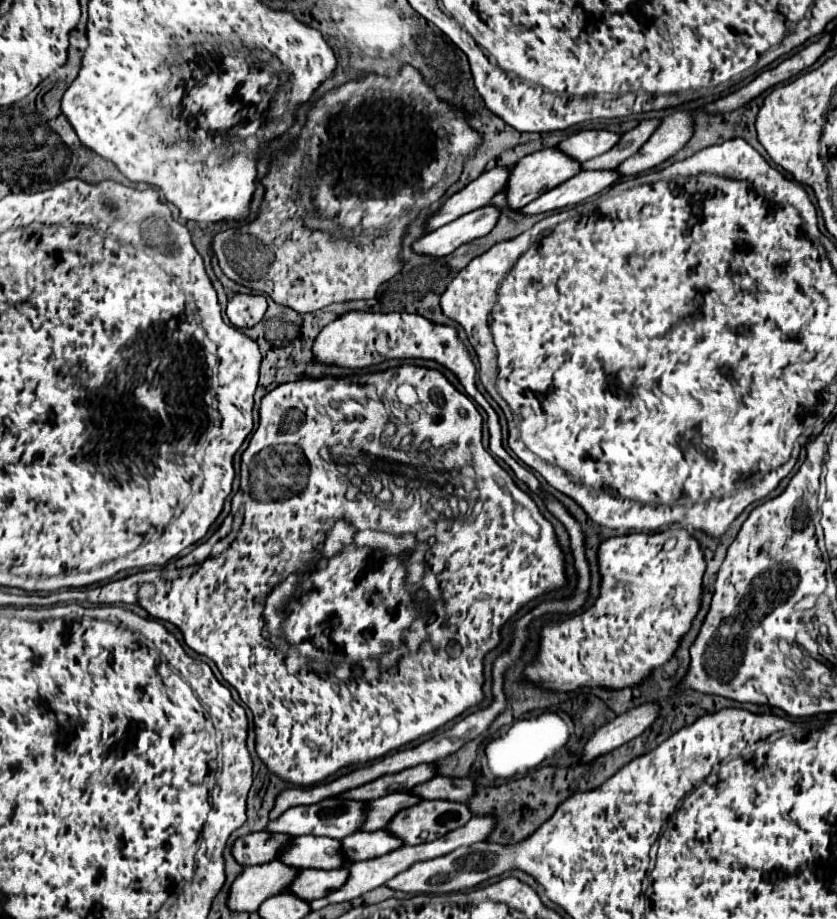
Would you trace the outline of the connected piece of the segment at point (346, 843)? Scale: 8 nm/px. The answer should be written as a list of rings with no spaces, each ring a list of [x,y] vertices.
[[[386,830],[356,832],[346,836],[340,844],[342,844],[342,854],[346,858],[346,864],[378,858],[402,846],[402,842],[394,840],[394,836],[390,836]]]

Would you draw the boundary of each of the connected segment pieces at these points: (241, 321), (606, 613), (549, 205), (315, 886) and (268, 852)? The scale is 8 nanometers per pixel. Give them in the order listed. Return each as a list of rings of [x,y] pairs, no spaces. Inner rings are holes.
[[[236,294],[226,308],[230,324],[236,328],[256,326],[266,312],[266,298],[252,294]]]
[[[670,528],[654,534],[632,532],[626,536],[608,538],[598,546],[600,596],[582,614],[562,622],[546,622],[540,630],[538,656],[528,664],[524,676],[552,692],[574,692],[578,688],[622,690],[644,684],[652,670],[664,666],[676,652],[682,636],[692,628],[692,622],[702,606],[702,576],[706,570],[700,542],[684,528]],[[674,536],[676,546],[664,550],[664,542]]]
[[[614,170],[578,172],[564,184],[552,188],[550,192],[542,194],[540,198],[536,198],[528,206],[524,206],[520,212],[526,216],[534,216],[534,214],[552,212],[552,210],[564,210],[568,206],[576,206],[576,204],[584,202],[586,198],[602,192],[604,188],[608,188],[610,184],[614,184],[618,180],[620,180],[620,176]]]
[[[346,868],[336,870],[302,870],[298,876],[288,884],[288,892],[298,896],[300,900],[316,900],[324,898],[328,892],[338,890],[346,882]]]
[[[256,832],[238,838],[232,844],[232,856],[240,866],[266,864],[278,856],[278,848],[292,840],[290,836],[268,836],[266,832]]]

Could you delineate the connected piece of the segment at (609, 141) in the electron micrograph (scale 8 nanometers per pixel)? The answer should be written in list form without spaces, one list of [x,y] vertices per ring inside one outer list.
[[[582,130],[562,140],[556,148],[566,156],[574,156],[574,160],[586,162],[594,156],[608,152],[608,148],[612,148],[618,142],[618,138],[620,138],[618,134],[608,130]]]

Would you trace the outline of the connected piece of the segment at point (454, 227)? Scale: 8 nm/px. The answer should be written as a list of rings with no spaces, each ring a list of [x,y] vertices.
[[[492,206],[474,210],[430,234],[424,234],[420,240],[416,240],[412,244],[412,250],[416,254],[424,254],[424,256],[432,256],[432,258],[448,256],[458,246],[462,246],[474,238],[486,236],[486,232],[490,232],[490,228],[494,228],[498,214],[500,212]]]

